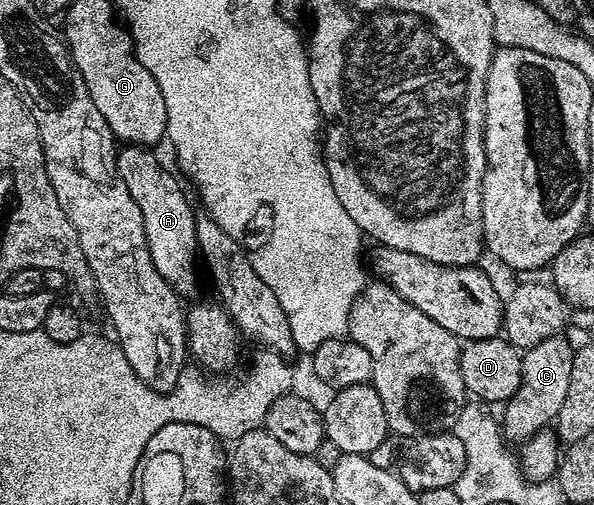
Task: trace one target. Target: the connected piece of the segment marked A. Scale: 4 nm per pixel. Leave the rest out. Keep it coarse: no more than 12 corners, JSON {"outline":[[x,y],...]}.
{"outline":[[140,145],[118,150],[156,271],[186,299],[200,254],[182,185]]}

